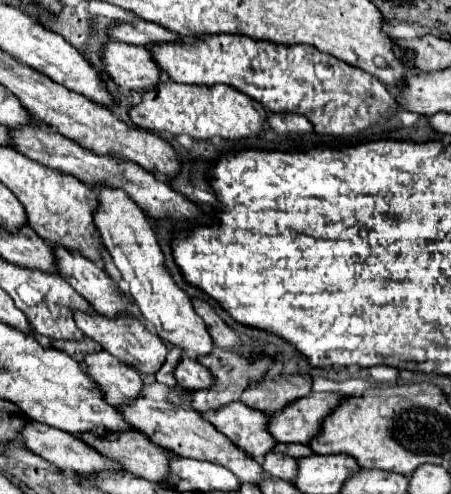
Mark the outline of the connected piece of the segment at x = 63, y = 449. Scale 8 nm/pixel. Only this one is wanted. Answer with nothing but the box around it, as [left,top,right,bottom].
[20,420,122,476]

